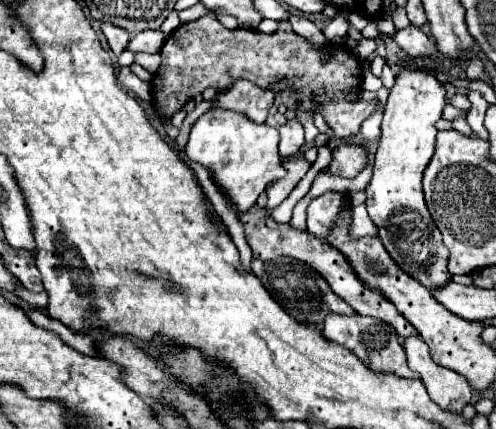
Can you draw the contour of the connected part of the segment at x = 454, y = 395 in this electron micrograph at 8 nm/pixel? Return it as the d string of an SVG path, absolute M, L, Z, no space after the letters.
M408 337L404 341L404 353L408 357L408 365L420 375L430 399L444 411L462 413L464 405L468 405L472 397L468 381L460 373L434 363L420 337Z

